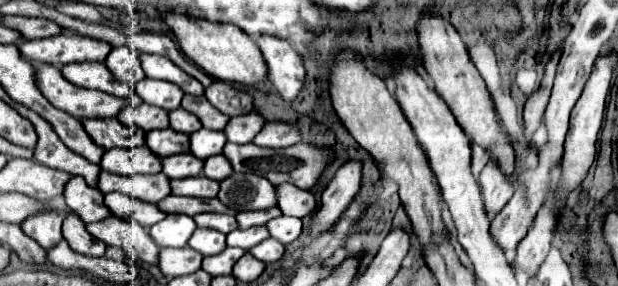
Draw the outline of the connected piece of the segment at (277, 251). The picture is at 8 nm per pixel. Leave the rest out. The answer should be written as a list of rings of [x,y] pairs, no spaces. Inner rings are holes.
[[[267,238],[259,246],[253,246],[251,248],[251,254],[255,258],[259,258],[261,262],[265,262],[265,264],[281,260],[283,258],[283,252],[285,252],[285,246],[281,242],[277,242],[275,238]]]

